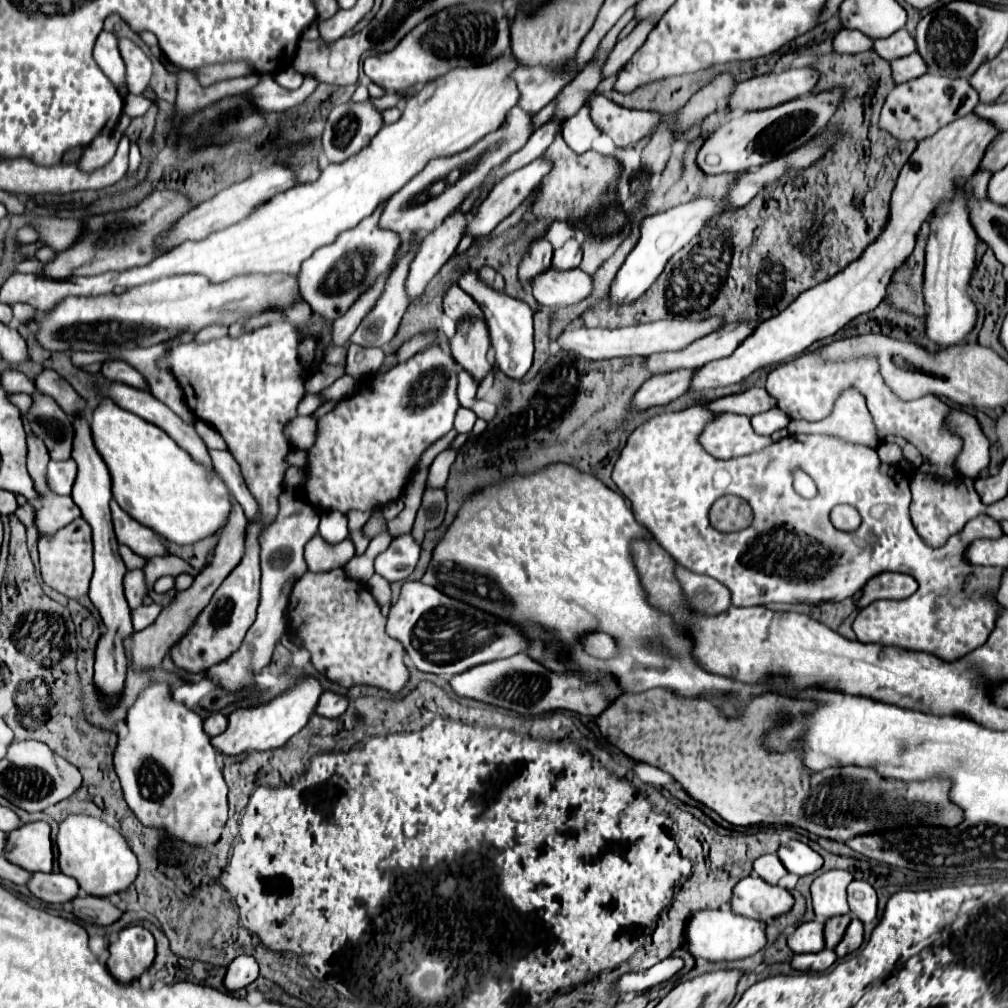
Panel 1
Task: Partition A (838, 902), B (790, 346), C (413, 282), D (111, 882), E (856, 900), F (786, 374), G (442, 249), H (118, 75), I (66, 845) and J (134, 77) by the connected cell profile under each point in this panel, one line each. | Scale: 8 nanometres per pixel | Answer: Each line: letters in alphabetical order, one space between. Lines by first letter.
A
B
C G
D I
E
F
H
J

